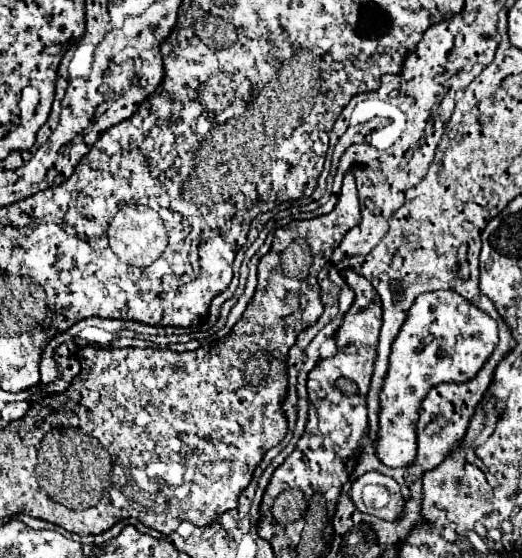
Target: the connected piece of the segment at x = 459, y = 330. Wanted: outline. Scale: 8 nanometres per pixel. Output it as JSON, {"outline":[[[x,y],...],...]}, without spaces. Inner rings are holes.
{"outline":[[[434,291],[424,293],[416,299],[416,303],[410,307],[406,323],[402,325],[390,355],[390,369],[384,379],[384,387],[380,393],[380,437],[376,443],[378,457],[388,467],[406,467],[414,465],[416,457],[416,433],[414,425],[418,423],[418,409],[424,401],[426,393],[440,383],[466,383],[470,377],[476,377],[482,365],[492,355],[494,347],[498,345],[498,329],[496,321],[482,313],[478,307],[474,307],[470,301],[466,301],[456,291]]]}

